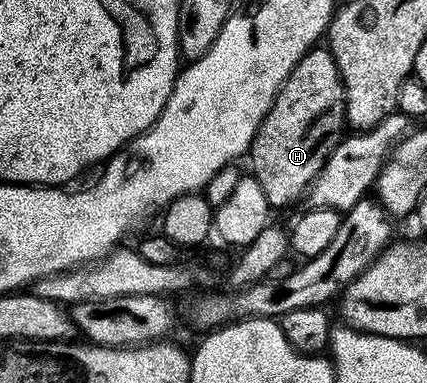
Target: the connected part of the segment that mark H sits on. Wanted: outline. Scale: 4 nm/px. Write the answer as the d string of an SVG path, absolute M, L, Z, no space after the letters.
M311 47L298 60L296 67L292 67L268 115L264 115L248 150L249 172L256 179L256 183L260 183L260 188L264 190L264 199L268 199L271 210L286 209L309 194L310 185L316 179L316 175L320 175L328 155L332 155L332 151L341 143L346 128L346 92L342 76L336 67L336 59L331 55L329 48Z

